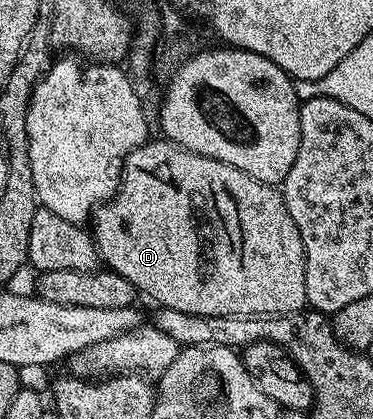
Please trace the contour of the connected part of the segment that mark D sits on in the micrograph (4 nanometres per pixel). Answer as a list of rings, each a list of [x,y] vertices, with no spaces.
[[[149,140],[144,145],[139,146],[134,152],[130,152],[130,156],[124,161],[124,171],[120,173],[120,186],[116,190],[115,196],[104,203],[103,206],[95,207],[94,213],[90,219],[90,233],[93,240],[96,242],[96,251],[100,253],[101,263],[107,269],[114,271],[118,276],[122,276],[126,280],[130,280],[130,284],[141,295],[144,294],[148,298],[153,298],[157,303],[157,307],[166,310],[177,310],[178,312],[186,312],[194,316],[246,316],[247,318],[254,318],[257,316],[271,316],[274,314],[296,314],[302,309],[305,309],[308,297],[306,296],[306,268],[304,267],[304,245],[302,244],[302,236],[298,232],[298,228],[294,224],[294,220],[290,220],[290,212],[284,203],[284,195],[275,185],[267,182],[259,182],[250,176],[246,176],[246,172],[242,172],[238,168],[230,168],[230,164],[222,164],[222,160],[214,160],[206,156],[198,156],[189,150],[183,150],[181,146],[176,146],[167,140]]]

